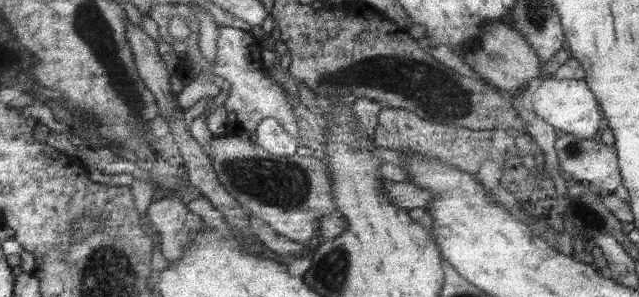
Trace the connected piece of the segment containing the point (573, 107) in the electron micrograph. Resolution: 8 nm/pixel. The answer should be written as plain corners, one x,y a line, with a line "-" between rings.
552,76
541,78
541,85
533,89
531,94
531,107
534,114
546,124
549,124
555,132
567,132
567,134
591,140
595,136
601,119
601,112
583,79
557,80

